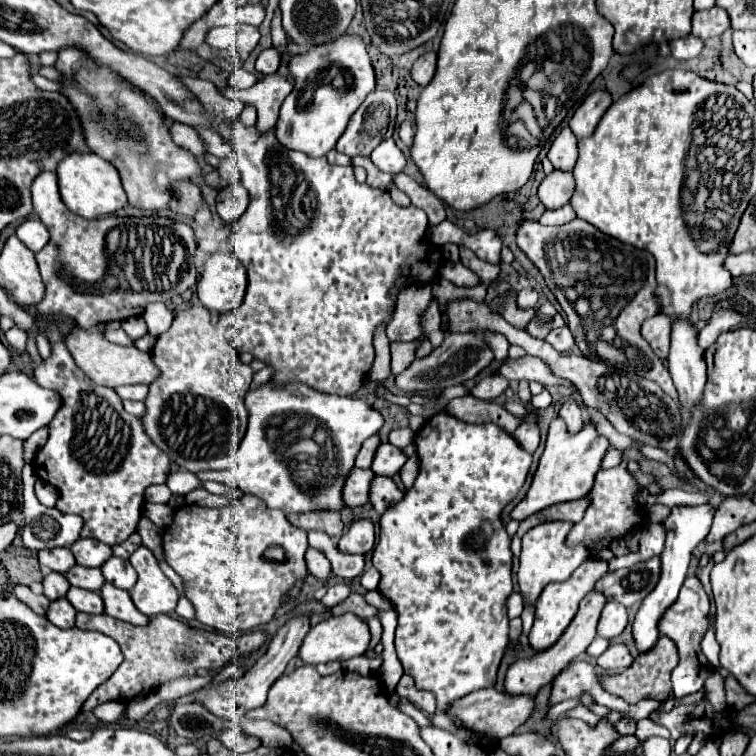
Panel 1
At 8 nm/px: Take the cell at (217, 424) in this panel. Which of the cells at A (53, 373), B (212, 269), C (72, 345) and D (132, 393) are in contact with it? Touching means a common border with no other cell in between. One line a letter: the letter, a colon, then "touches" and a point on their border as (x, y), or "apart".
A: touches (154, 442)
B: touches (204, 305)
C: touches (156, 367)
D: touches (147, 392)

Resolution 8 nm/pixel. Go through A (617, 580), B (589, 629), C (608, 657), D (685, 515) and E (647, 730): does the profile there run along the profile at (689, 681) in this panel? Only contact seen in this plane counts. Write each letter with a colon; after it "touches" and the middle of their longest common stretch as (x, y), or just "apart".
A: apart
B: apart
C: apart
D: touches (670, 605)
E: apart

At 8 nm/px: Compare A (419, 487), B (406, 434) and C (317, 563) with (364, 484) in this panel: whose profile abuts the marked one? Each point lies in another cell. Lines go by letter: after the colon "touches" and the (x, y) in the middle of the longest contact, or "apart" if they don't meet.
A: apart
B: apart
C: apart

